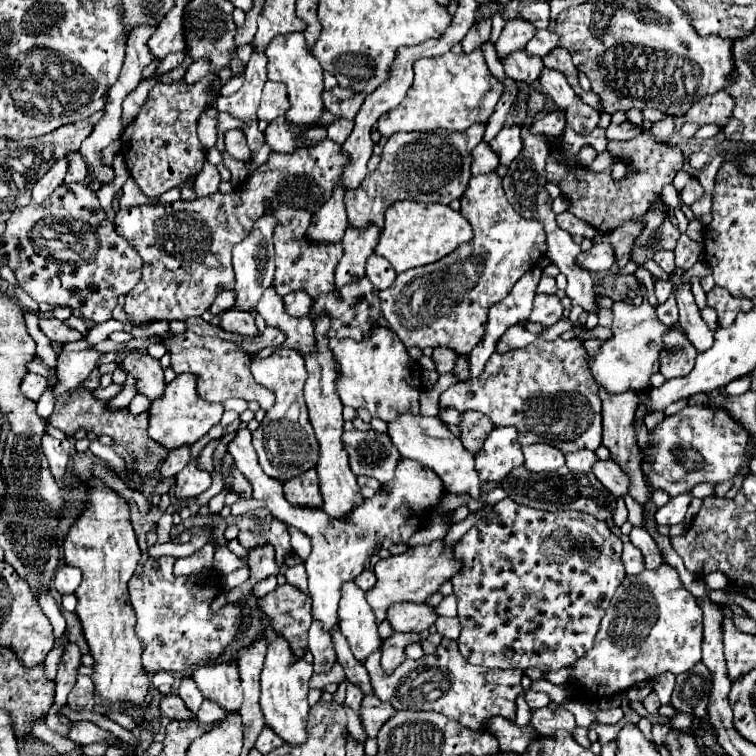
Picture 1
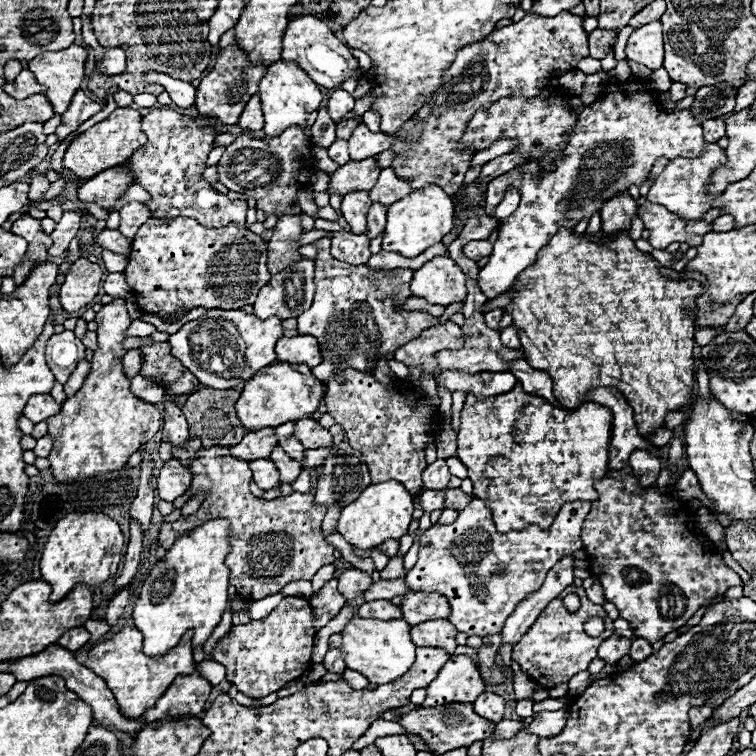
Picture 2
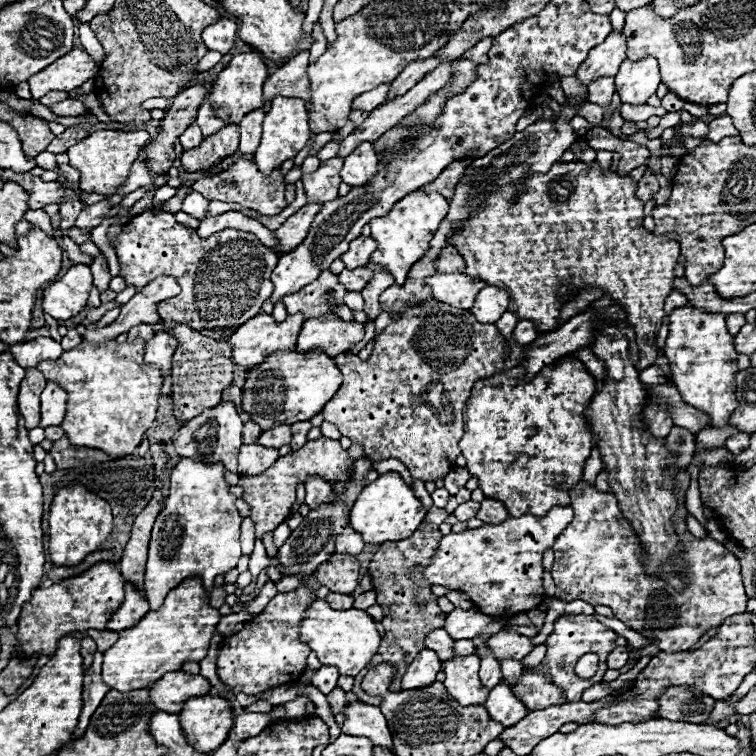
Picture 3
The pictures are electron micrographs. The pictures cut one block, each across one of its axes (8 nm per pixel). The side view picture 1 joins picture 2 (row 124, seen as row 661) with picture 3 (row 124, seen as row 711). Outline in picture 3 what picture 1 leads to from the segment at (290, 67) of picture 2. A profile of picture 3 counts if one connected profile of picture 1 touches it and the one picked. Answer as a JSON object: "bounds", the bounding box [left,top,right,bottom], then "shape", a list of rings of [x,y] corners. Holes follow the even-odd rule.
{"bounds":[254,96,310,174],"shape":[[[274,96],[270,110],[266,112],[264,124],[262,124],[262,140],[258,150],[254,152],[254,160],[262,174],[270,174],[274,168],[278,168],[284,160],[294,158],[308,142],[310,138],[308,128],[308,112],[304,108],[304,100],[300,98],[286,98],[286,96]]]}

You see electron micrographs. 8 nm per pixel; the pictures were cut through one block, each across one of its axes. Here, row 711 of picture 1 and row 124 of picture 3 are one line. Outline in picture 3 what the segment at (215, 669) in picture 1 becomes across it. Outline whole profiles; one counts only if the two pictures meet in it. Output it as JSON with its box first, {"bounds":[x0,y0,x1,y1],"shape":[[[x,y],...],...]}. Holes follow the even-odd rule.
{"bounds":[182,124,238,172],"shape":[[[226,124],[212,136],[204,138],[202,144],[194,150],[186,150],[182,154],[182,166],[186,172],[198,172],[202,168],[210,168],[220,158],[226,158],[238,150],[238,124]]]}

